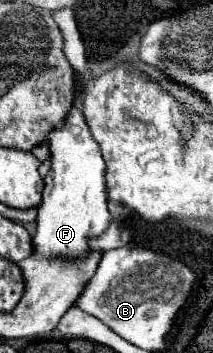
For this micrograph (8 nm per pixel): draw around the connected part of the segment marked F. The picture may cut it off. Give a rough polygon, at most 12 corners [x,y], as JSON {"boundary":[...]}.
{"boundary":[[77,106],[49,134],[35,254],[105,232],[105,162]]}

